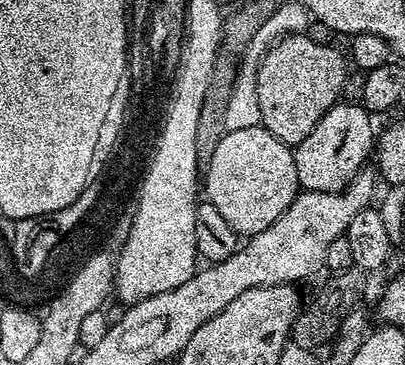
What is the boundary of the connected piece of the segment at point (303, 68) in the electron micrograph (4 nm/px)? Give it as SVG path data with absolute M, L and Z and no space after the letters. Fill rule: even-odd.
M309 33L283 35L262 55L265 56L262 57L261 64L256 64L255 67L261 126L266 127L275 137L279 137L279 141L294 148L303 141L303 137L307 137L307 133L311 133L311 129L315 129L315 125L319 125L323 113L330 111L342 98L341 90L347 74L346 56L342 52L341 56L335 48L328 47L325 43L316 43Z

